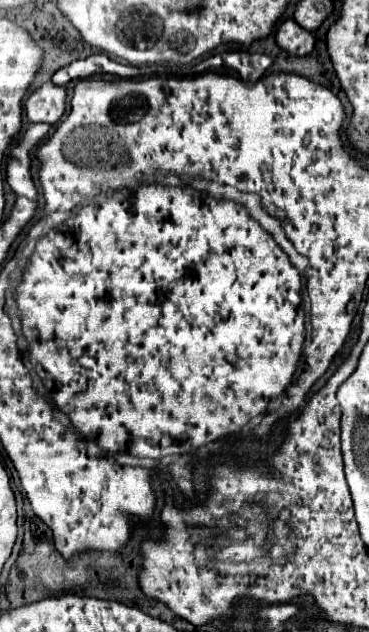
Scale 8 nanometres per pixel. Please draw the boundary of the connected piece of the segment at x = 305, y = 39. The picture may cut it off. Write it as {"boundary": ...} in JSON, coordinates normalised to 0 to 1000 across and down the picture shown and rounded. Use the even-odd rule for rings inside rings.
{"boundary":[[[772,30],[756,36],[745,49],[745,65],[762,78],[794,87],[832,87],[854,71],[854,59],[843,59],[843,49],[821,46],[794,30]]]}

